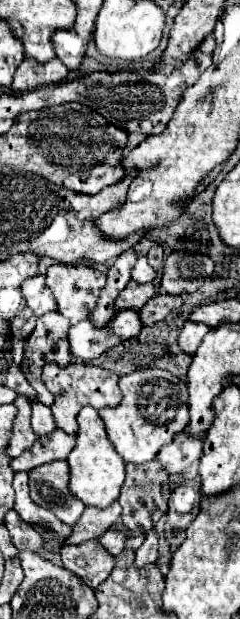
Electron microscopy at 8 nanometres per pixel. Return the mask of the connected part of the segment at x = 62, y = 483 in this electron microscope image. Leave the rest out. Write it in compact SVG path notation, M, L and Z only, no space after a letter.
M67 462L41 464L31 470L29 488L35 504L53 510L59 520L73 526L87 506L81 500L75 500L71 492L67 492L67 480L69 480Z

